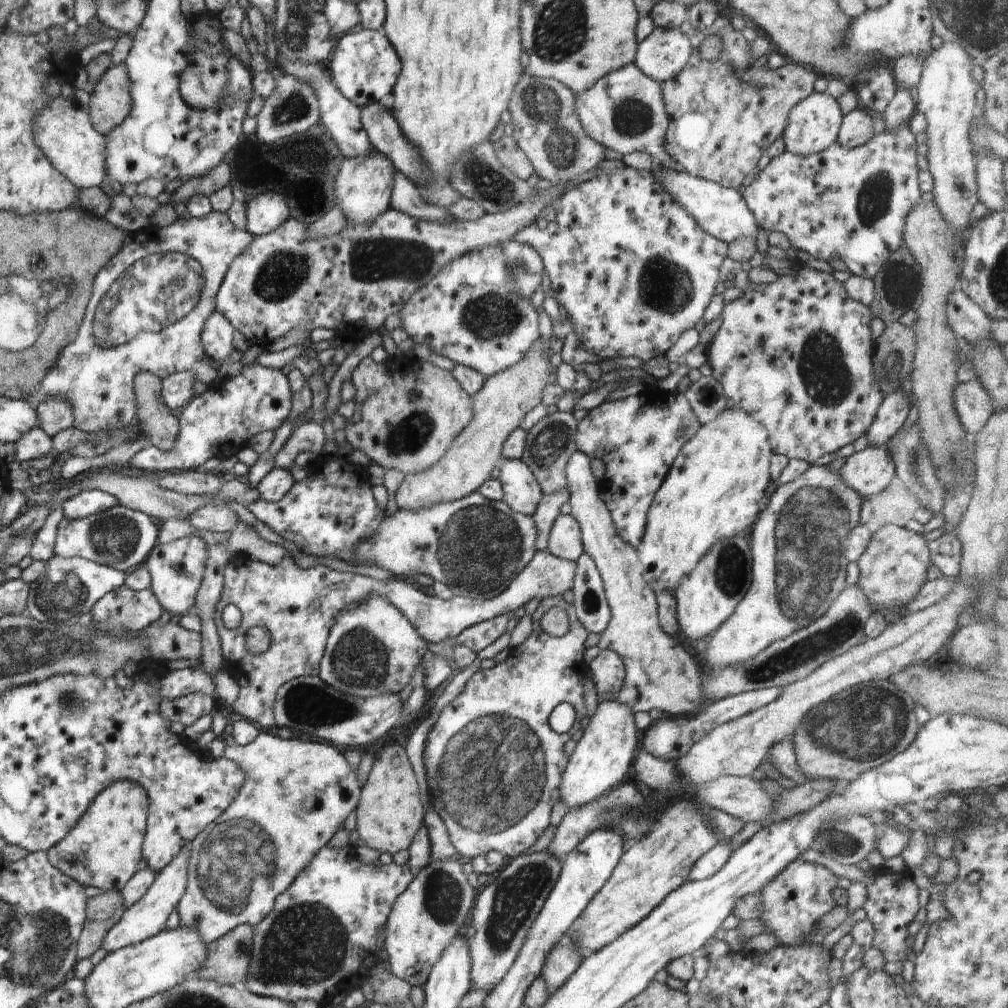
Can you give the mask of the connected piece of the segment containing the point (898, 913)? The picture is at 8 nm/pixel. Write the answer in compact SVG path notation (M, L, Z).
M812 847L801 852L802 860L814 865L822 865L830 869L837 876L847 876L851 882L861 882L867 890L867 899L864 903L864 910L867 919L872 923L875 930L873 938L873 946L878 948L885 956L885 965L882 970L886 971L890 976L900 974L902 971L902 963L908 958L914 958L912 950L906 948L906 938L908 936L908 926L916 918L919 910L918 895L919 888L912 882L908 872L904 874L884 874L880 876L875 874L868 878L864 871L857 868L856 865L845 865L830 858L819 854Z

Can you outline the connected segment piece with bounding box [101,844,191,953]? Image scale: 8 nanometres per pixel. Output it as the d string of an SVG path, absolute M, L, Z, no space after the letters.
M186 844L181 851L156 875L146 894L122 913L120 920L106 933L101 950L107 953L149 939L166 928L170 912L177 907L187 887L187 868L191 857L191 844Z

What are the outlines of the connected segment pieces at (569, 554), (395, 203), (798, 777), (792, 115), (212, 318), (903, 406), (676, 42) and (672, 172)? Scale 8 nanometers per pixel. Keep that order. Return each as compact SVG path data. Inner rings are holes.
M558 515L547 540L547 552L561 559L574 561L583 553L581 530L571 515Z
M397 171L391 194L391 208L413 216L416 220L425 221L454 221L448 209L428 204L416 186L409 178Z
M793 736L784 737L782 742L773 745L769 750L768 759L779 770L779 774L790 778L794 784L803 785L810 780L799 769L793 747Z
M812 91L796 106L793 106L793 109L789 112L787 125L781 136L785 144L785 150L803 157L826 150L837 142L842 119L843 115L837 100L826 92L816 93Z
M214 309L202 327L201 341L206 356L215 362L224 360L234 350L233 326L228 319Z
M901 390L883 397L876 416L866 432L868 446L871 443L872 445L884 445L891 436L897 434L897 430L907 419L911 402L911 398Z
M654 27L654 30L645 38L639 39L634 64L656 82L674 78L685 66L692 54L690 39L681 29L663 29Z
M655 169L658 182L665 192L694 217L694 220L710 235L722 242L729 243L738 237L756 238L761 232L755 216L744 202L741 190L723 187L714 181L701 179L686 171L676 169Z

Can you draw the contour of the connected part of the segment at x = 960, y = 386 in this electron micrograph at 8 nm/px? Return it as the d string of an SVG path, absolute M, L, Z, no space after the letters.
M978 379L958 383L953 390L953 405L960 424L968 436L980 432L993 413L988 391Z

